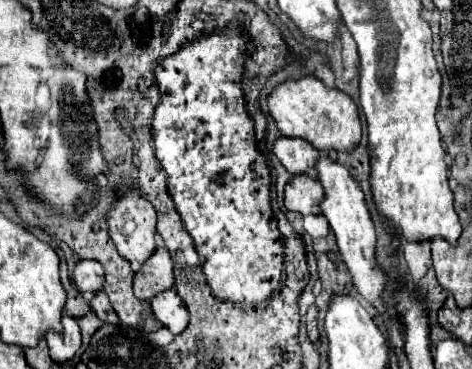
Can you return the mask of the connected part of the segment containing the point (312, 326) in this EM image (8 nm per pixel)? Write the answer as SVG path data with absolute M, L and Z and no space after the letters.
M312 306L306 314L306 330L308 330L308 338L312 344L318 342L320 334L318 334L318 322L316 322L316 306Z

